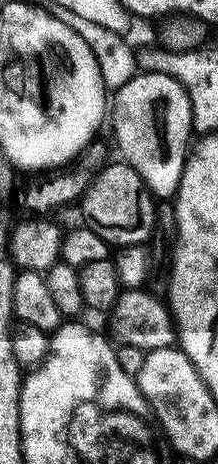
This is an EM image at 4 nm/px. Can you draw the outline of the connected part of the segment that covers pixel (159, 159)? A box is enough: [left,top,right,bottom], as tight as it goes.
[112,71,194,199]

